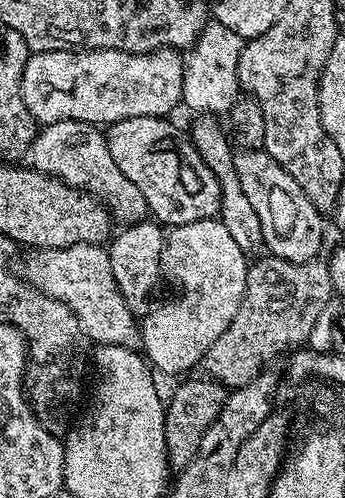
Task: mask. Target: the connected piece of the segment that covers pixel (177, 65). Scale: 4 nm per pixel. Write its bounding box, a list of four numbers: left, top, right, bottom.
[19,49,184,125]

